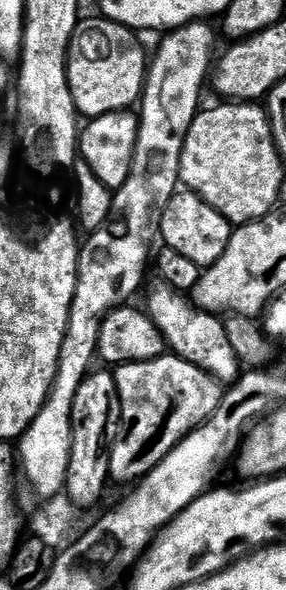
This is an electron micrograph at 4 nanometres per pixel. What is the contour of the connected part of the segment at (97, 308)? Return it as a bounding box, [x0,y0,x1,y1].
[16,21,214,500]

